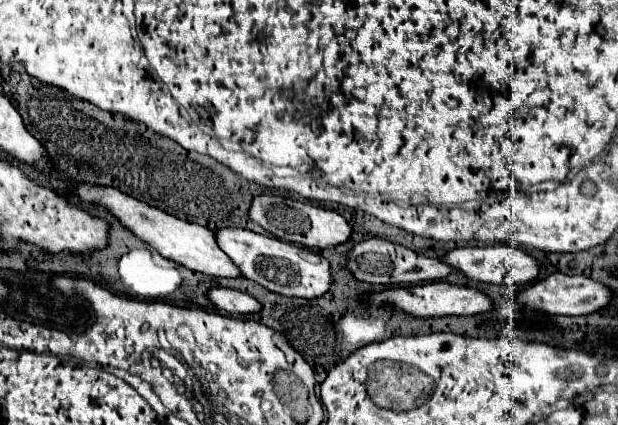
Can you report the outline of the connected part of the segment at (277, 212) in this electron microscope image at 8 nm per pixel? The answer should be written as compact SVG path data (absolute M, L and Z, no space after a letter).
M260 194L252 200L248 216L252 222L256 222L264 230L268 230L272 236L282 238L284 242L292 242L292 244L300 244L300 246L308 246L308 248L328 248L328 246L342 244L350 238L350 232L352 232L350 224L338 212L302 204L288 196Z

